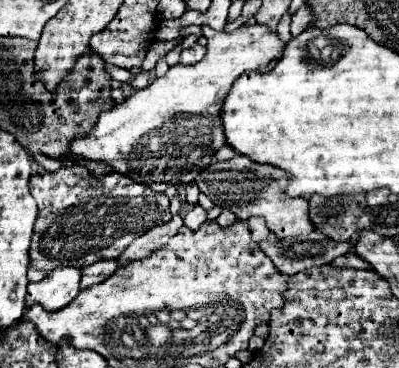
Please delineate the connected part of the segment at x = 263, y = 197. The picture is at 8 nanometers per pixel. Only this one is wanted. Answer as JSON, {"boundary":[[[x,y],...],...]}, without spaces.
{"boundary":[[[241,154],[225,162],[209,164],[195,180],[201,192],[213,200],[213,204],[229,208],[237,218],[247,220],[251,216],[261,216],[265,218],[271,232],[275,232],[279,238],[305,236],[315,228],[311,226],[309,218],[309,200],[301,196],[297,198],[287,196],[285,188],[289,186],[289,182],[291,178],[281,168],[273,164],[257,164]]]}

